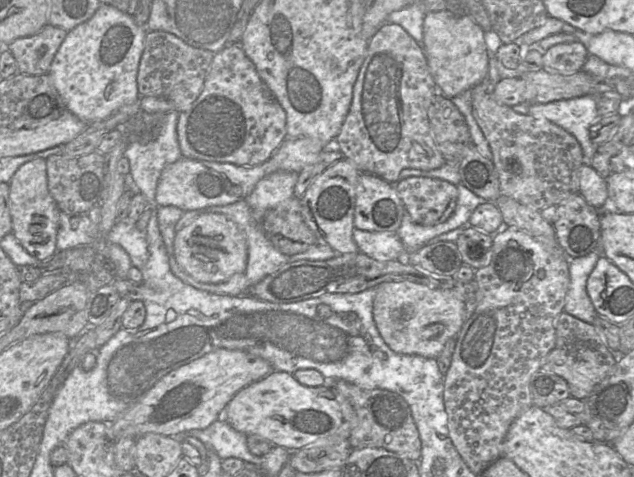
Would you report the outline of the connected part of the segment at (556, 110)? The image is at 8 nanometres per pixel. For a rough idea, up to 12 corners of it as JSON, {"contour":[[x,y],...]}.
{"contour":[[584,95],[529,105],[526,115],[572,134],[590,166],[598,98]]}

